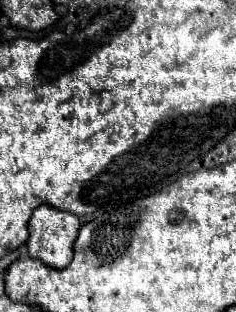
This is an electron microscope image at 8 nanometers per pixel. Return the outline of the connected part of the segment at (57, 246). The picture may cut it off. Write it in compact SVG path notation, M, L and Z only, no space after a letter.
M49 205L37 207L29 221L29 255L53 269L65 269L73 259L73 241L79 229L81 223L77 215Z

